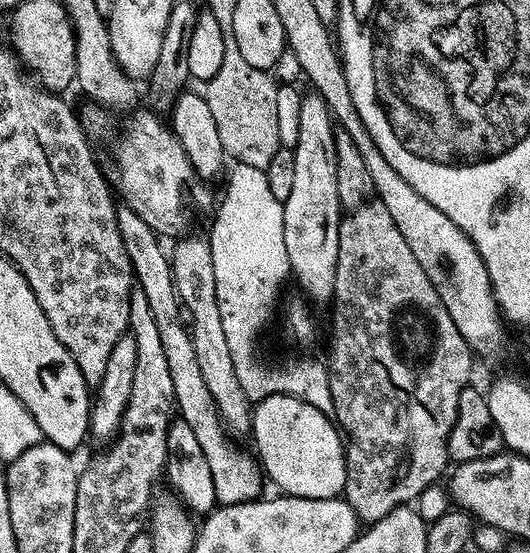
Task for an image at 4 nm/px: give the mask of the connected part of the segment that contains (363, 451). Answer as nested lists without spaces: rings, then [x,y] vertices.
[[[378,198],[372,199],[370,202],[362,204],[360,208],[354,209],[350,214],[344,215],[339,221],[339,249],[337,250],[337,274],[335,275],[335,295],[333,297],[333,309],[335,313],[331,316],[331,349],[327,352],[325,363],[327,365],[327,373],[329,374],[329,390],[333,394],[333,406],[335,414],[333,417],[334,423],[341,429],[342,435],[345,437],[345,455],[347,457],[347,477],[345,478],[345,486],[342,490],[342,495],[349,502],[349,506],[353,506],[353,510],[359,516],[360,521],[364,525],[370,526],[376,524],[381,518],[385,518],[385,514],[389,514],[394,508],[410,505],[411,500],[415,500],[443,471],[448,471],[449,457],[447,450],[447,439],[450,437],[450,432],[454,428],[454,422],[458,414],[458,398],[461,397],[461,392],[471,380],[471,356],[473,357],[473,349],[468,344],[466,338],[457,330],[457,326],[453,322],[453,318],[449,314],[449,310],[445,310],[445,306],[441,302],[438,290],[433,286],[433,282],[425,274],[425,270],[421,266],[421,262],[417,262],[417,258],[413,258],[413,250],[409,250],[409,242],[405,242],[405,238],[401,234],[401,230],[397,226],[397,222],[393,222],[393,214],[389,214],[389,210],[385,210],[383,203]]]

